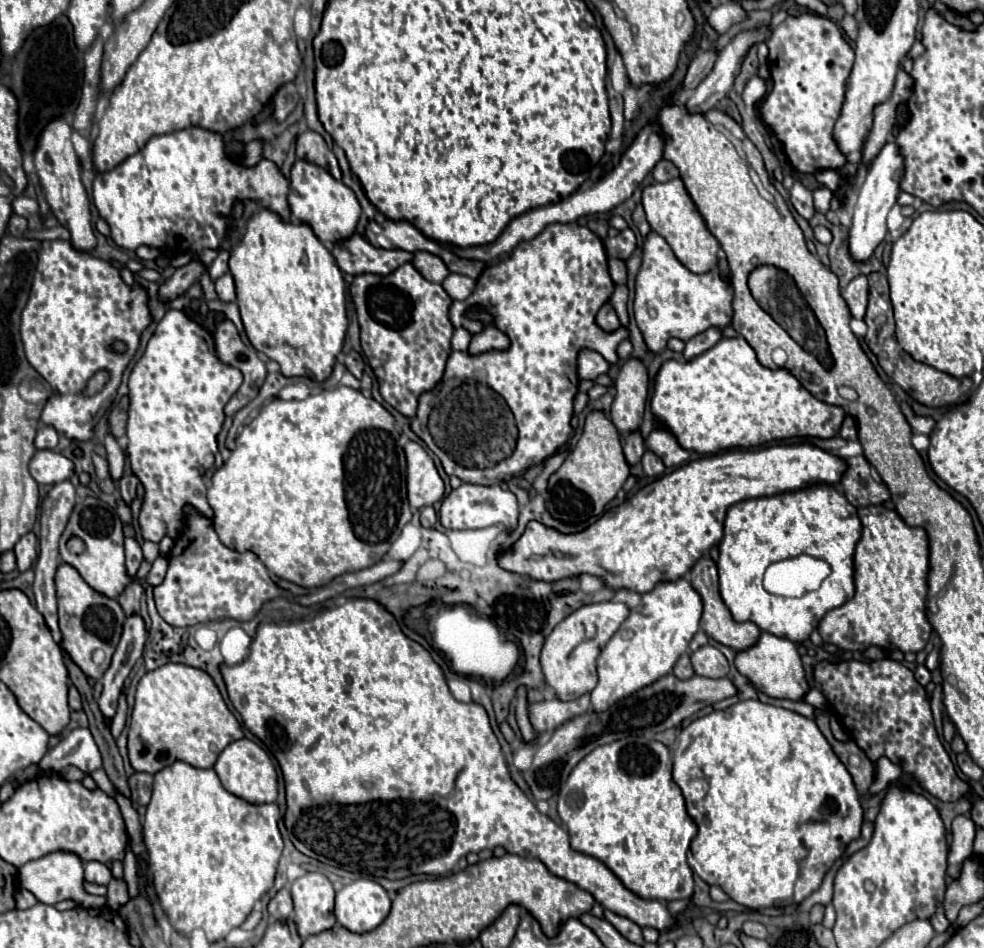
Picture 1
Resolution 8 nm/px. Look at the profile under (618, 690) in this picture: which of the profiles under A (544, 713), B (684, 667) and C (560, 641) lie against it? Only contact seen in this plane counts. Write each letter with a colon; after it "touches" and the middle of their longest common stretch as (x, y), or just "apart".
A: touches (590, 702)
B: touches (677, 660)
C: touches (602, 649)

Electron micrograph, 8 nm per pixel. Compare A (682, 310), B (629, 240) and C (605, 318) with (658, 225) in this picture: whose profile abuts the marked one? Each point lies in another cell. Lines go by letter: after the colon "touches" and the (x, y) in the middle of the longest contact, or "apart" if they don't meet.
A: touches (678, 258)
B: apart
C: apart

